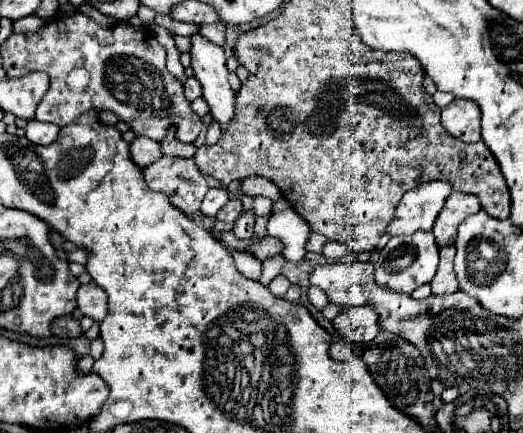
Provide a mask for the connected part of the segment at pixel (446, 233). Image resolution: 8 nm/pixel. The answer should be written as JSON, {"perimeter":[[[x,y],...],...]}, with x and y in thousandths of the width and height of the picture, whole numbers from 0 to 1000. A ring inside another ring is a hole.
{"perimeter":[[[862,443],[862,453],[855,457],[843,499],[836,503],[832,522],[828,522],[828,540],[836,554],[836,568],[859,568],[870,564],[870,545],[874,545],[874,527],[878,517],[901,499],[912,494],[920,485],[920,471],[912,462],[912,453],[897,453],[885,443]]]}

